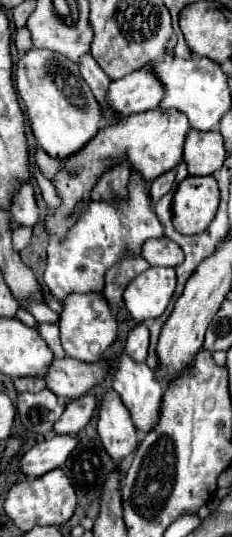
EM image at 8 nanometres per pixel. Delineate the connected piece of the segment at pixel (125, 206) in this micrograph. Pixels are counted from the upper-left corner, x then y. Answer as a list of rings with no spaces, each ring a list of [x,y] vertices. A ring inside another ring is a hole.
[[[136,172],[130,176],[128,194],[128,200],[120,204],[92,202],[64,240],[50,240],[44,284],[56,300],[64,300],[68,292],[100,292],[108,266],[116,264],[126,252],[140,254],[140,244],[144,244],[144,240],[164,236],[164,228],[152,210],[152,200],[148,200],[146,184]]]

